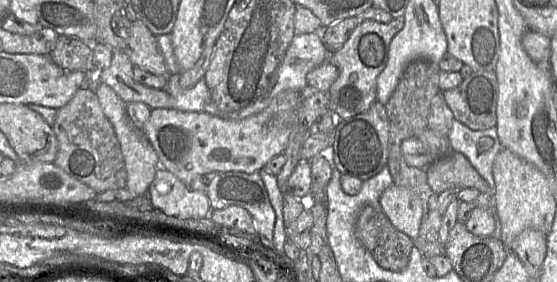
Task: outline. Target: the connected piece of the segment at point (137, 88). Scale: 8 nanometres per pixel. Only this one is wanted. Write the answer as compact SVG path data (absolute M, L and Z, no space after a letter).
M113 50L111 64L94 79L111 87L124 103L143 102L150 109L172 109L172 96L166 89L153 89L133 79L133 64L122 51Z

